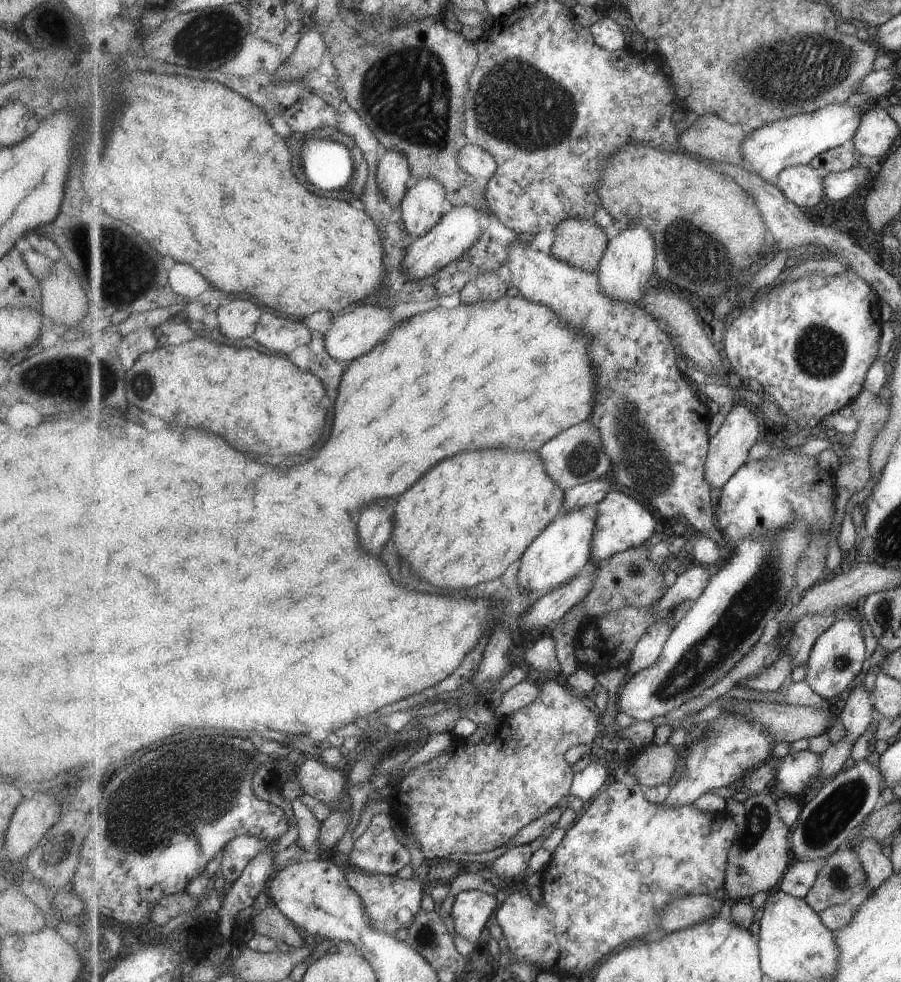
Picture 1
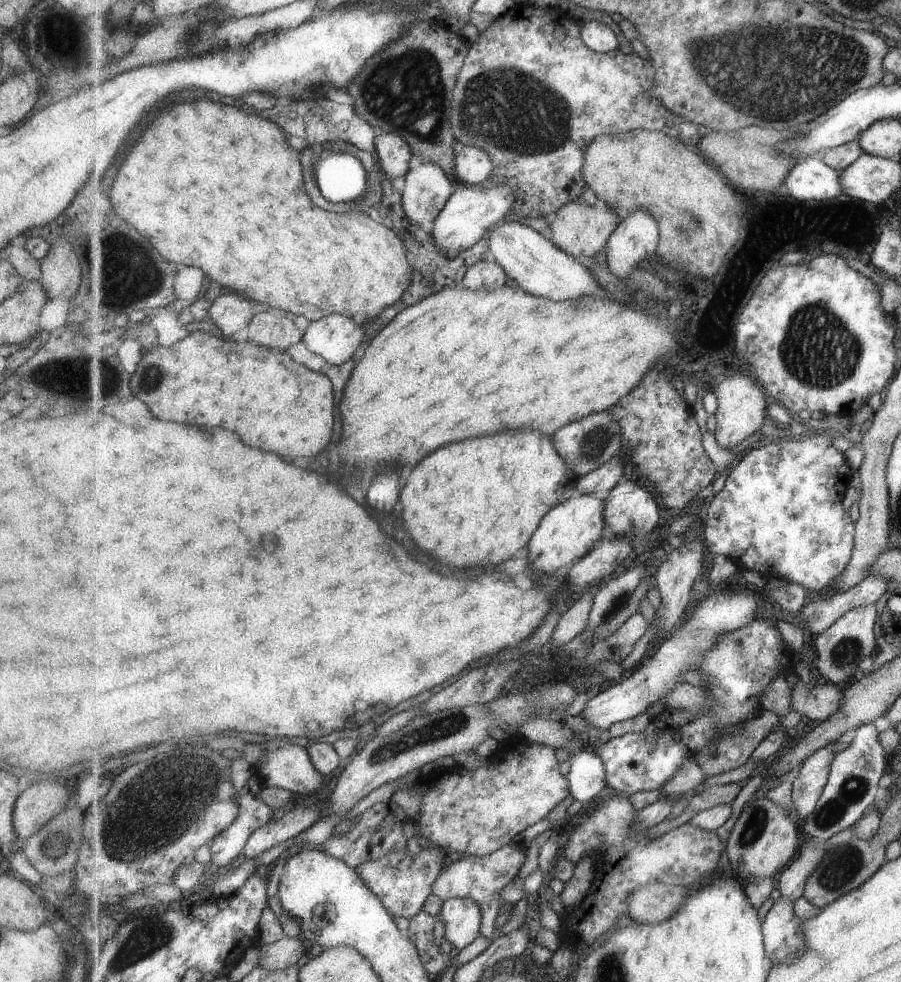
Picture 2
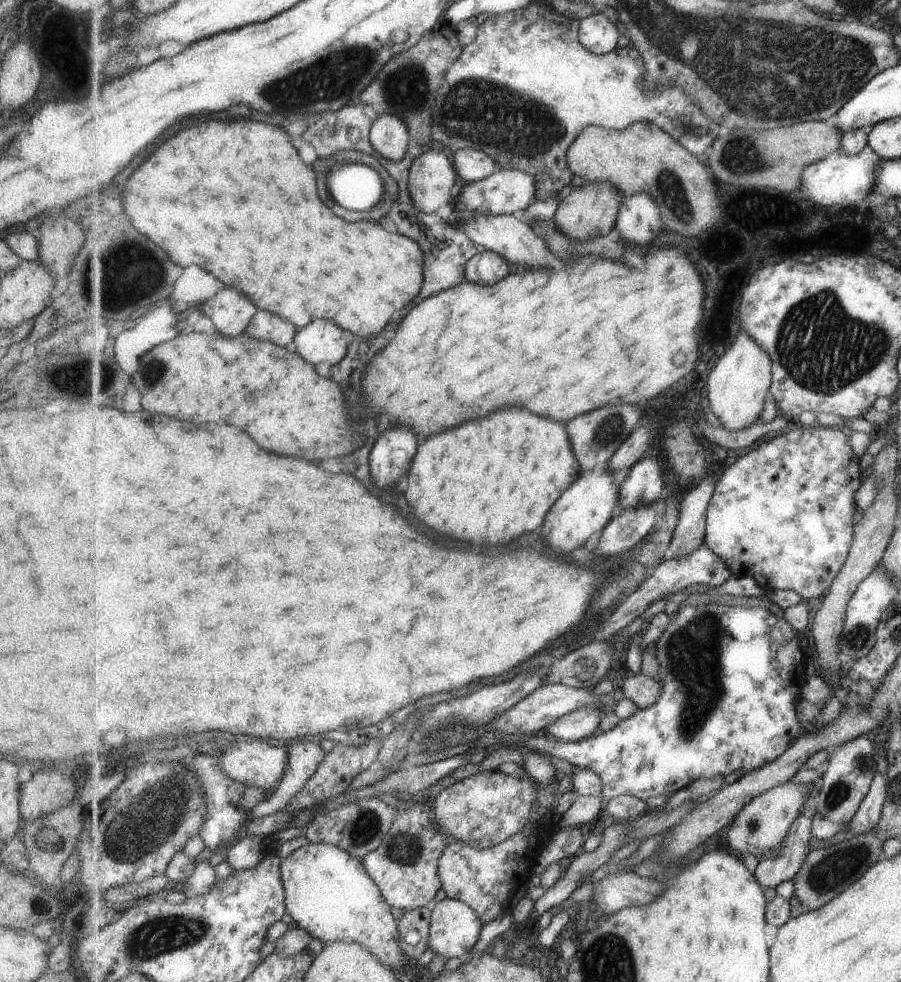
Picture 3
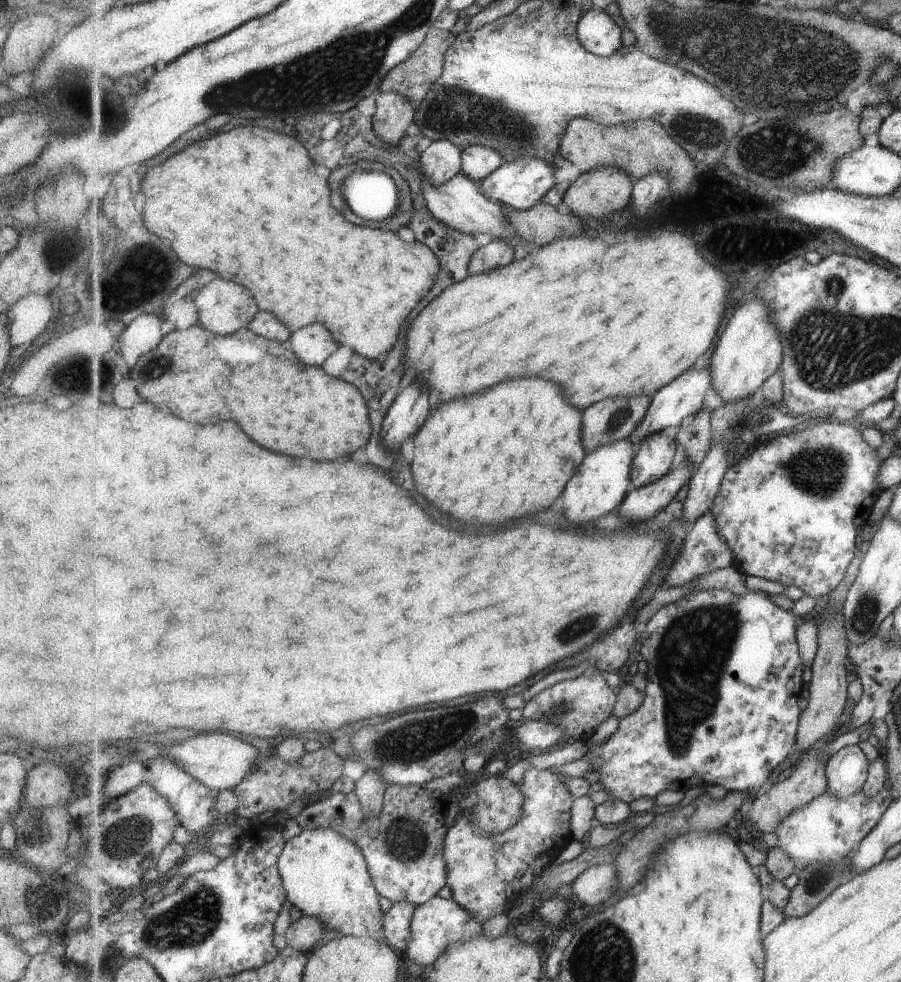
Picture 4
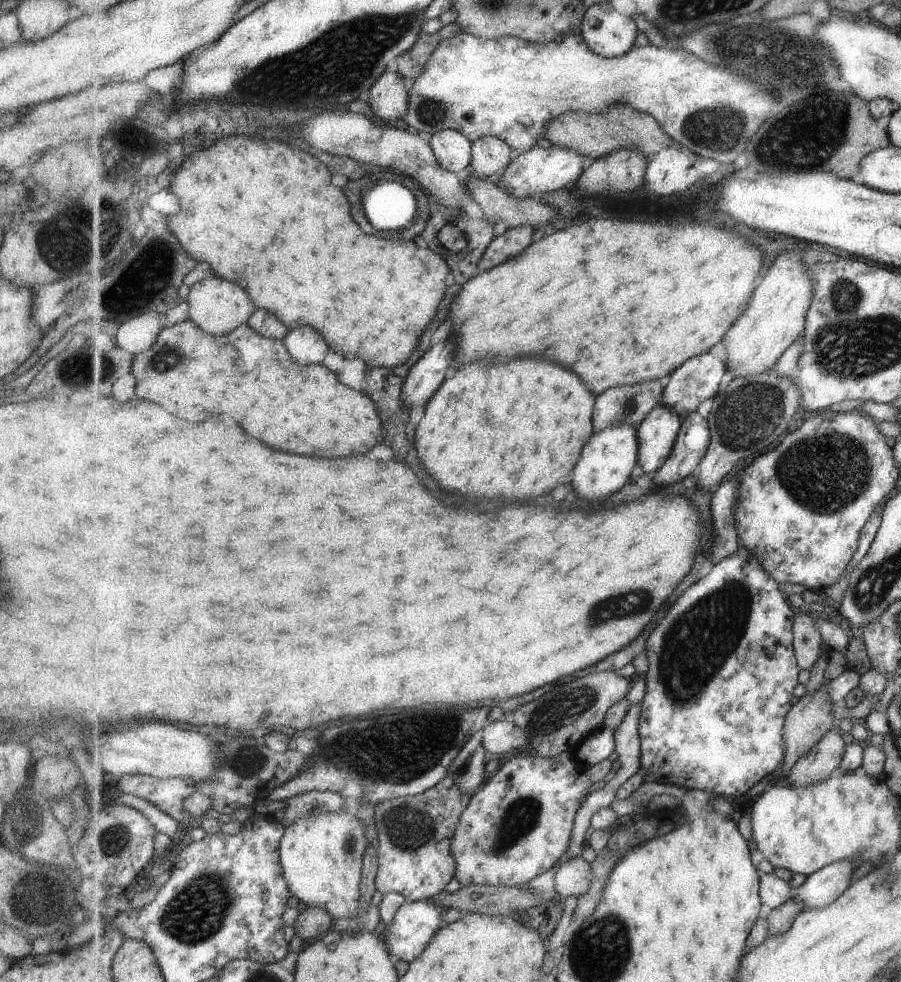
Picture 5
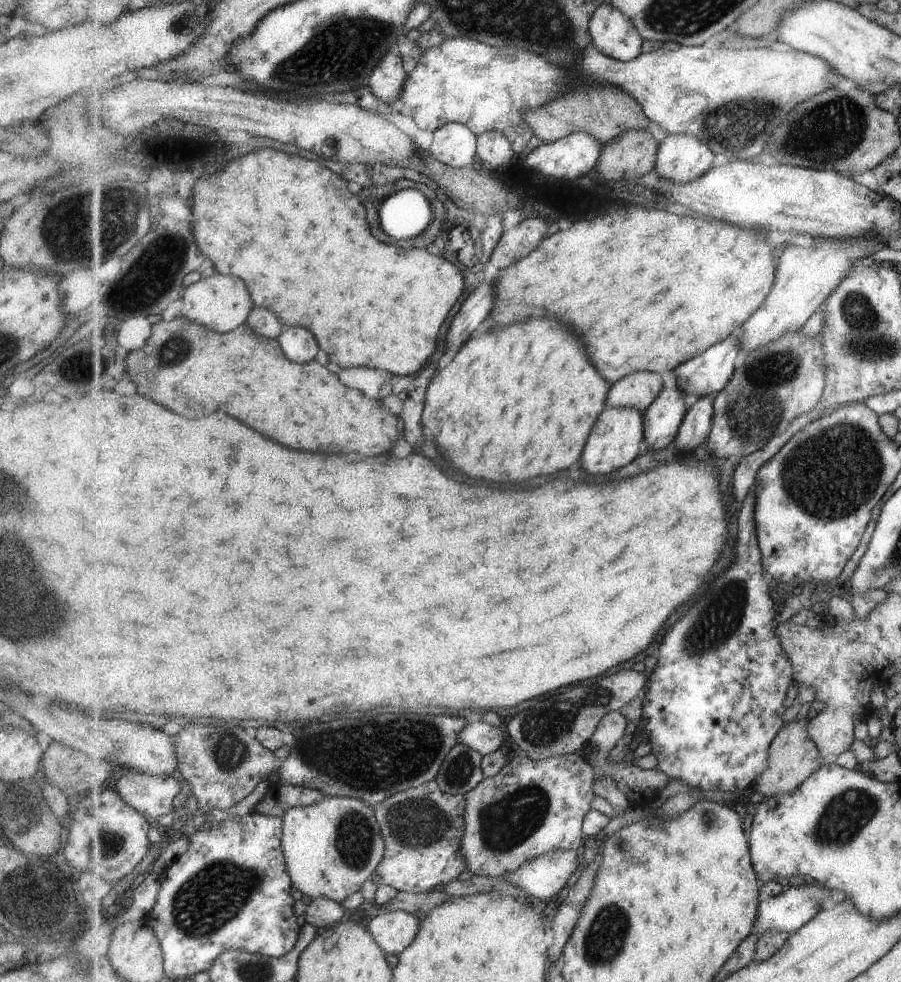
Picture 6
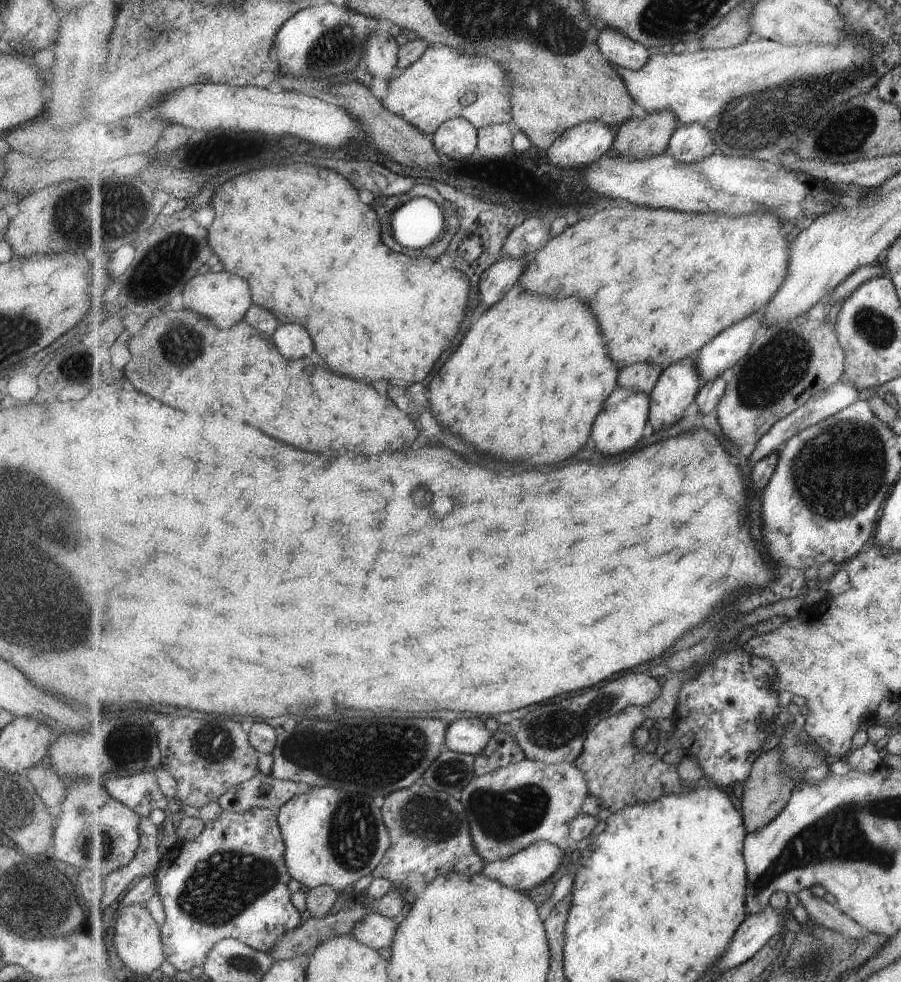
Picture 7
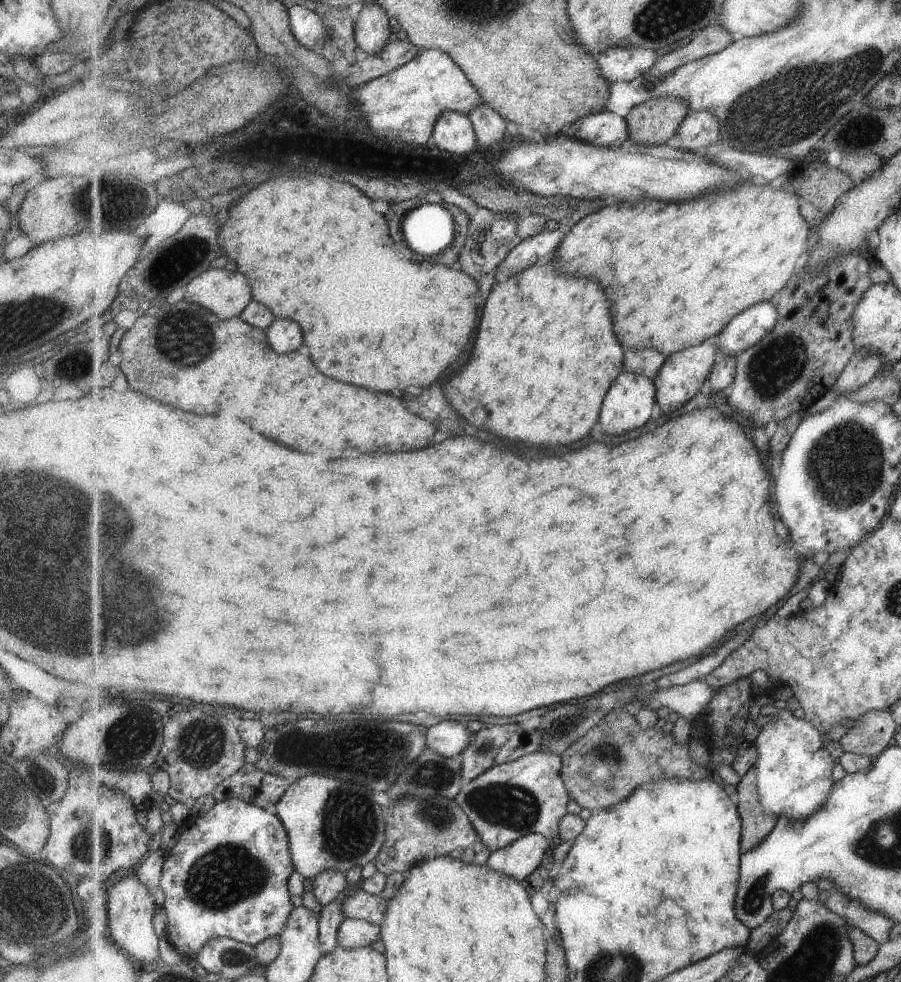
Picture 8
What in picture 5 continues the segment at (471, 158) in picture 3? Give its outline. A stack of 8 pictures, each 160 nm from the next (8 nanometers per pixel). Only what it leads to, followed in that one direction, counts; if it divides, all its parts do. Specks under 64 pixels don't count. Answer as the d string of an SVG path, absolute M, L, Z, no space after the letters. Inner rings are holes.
M483 137L473 143L470 171L482 179L497 179L516 157L508 142L497 137Z

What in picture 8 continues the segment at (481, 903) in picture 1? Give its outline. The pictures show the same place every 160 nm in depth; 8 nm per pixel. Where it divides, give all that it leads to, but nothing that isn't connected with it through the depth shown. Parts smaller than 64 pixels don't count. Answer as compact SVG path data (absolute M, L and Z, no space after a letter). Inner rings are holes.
M349 917L338 930L337 941L350 949L371 947L379 940L382 940L382 926L367 919Z

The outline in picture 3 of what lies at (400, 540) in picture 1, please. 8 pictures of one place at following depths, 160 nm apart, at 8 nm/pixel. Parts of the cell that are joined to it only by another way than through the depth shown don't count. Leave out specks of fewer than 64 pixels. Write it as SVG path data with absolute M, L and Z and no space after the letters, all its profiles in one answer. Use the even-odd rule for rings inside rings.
M507 408L499 410L499 414L493 414L491 418L477 418L475 422L467 422L463 426L457 426L455 430L447 430L421 444L409 472L407 500L413 506L415 514L427 526L445 536L463 542L475 542L479 546L509 544L511 540L541 526L547 512L578 481L582 472L577 454L573 450L567 423L543 420L543 416L531 414L523 408Z

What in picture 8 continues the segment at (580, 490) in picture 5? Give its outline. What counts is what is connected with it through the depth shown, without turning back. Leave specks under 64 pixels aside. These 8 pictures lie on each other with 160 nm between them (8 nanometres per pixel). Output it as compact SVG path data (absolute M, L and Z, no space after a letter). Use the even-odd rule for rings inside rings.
M624 371L607 393L601 424L609 434L623 434L643 428L653 416L657 394L653 379Z

